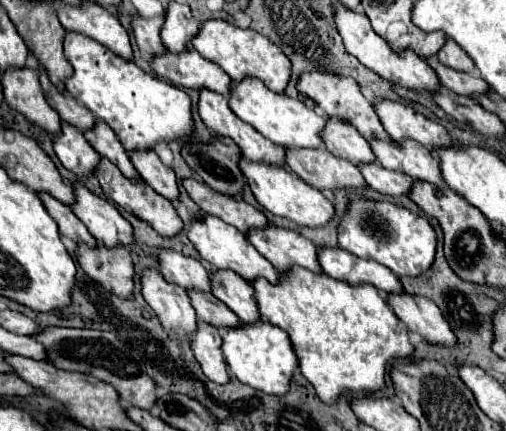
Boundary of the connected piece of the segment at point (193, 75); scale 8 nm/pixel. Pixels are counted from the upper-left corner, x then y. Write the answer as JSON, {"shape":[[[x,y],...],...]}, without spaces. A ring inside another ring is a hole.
{"shape":[[[189,48],[183,54],[165,52],[165,56],[157,56],[155,60],[151,60],[151,66],[161,78],[173,82],[175,86],[195,90],[207,88],[225,98],[229,98],[231,94],[229,76],[225,76],[221,68],[215,68],[215,64],[209,64],[209,60],[199,56],[195,48]]]}

